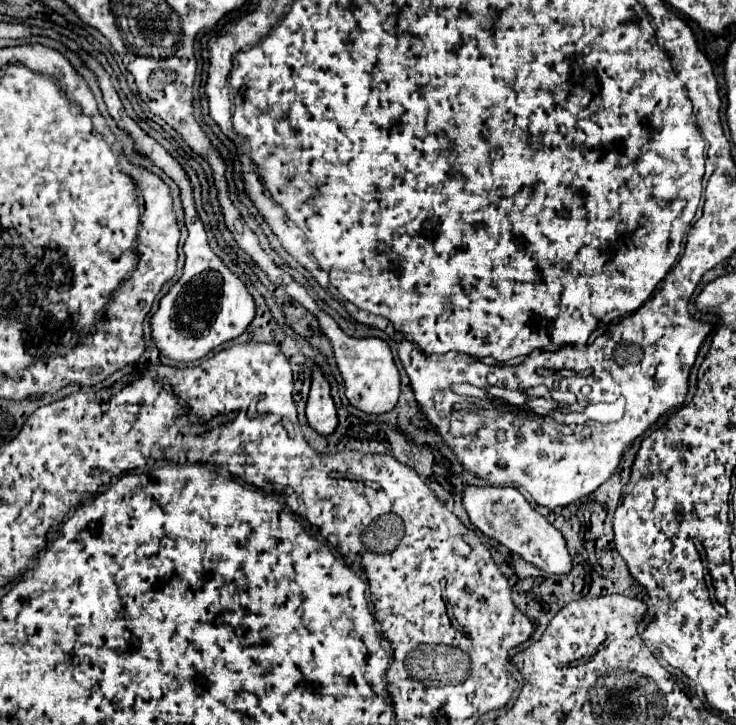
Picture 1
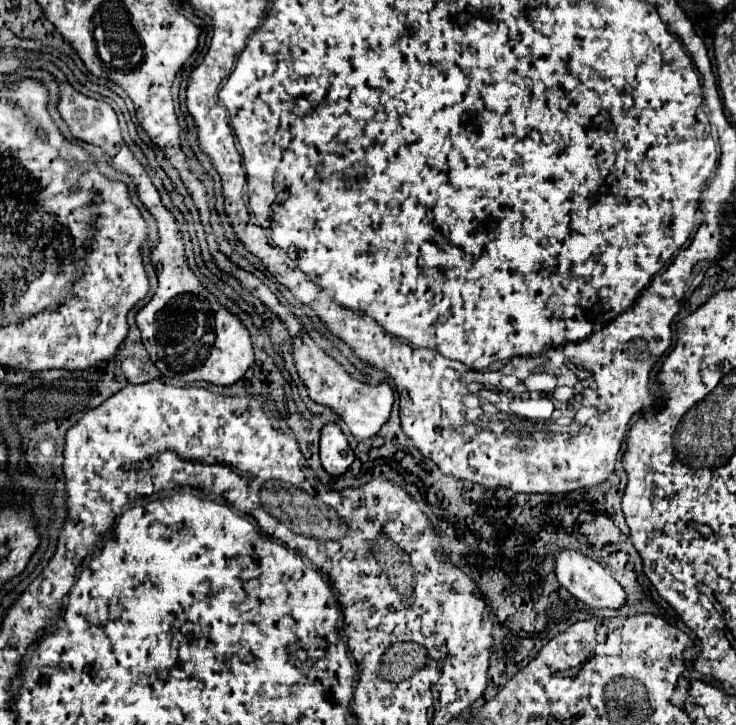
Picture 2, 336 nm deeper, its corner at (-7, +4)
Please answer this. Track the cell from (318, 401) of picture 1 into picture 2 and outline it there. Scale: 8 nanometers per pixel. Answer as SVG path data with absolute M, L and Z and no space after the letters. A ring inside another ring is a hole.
M325 425L321 431L321 465L323 469L333 475L339 477L343 475L351 463L353 463L355 455L345 439L345 435L341 433L339 425Z

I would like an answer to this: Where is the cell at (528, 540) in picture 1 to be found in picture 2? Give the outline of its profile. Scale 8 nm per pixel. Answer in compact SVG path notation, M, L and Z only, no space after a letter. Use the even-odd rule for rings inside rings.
M559 549L555 557L555 571L559 583L575 595L579 601L587 603L589 607L601 607L601 609L621 609L627 603L627 593L623 587L613 579L613 575L595 559L583 555L581 551L571 551L571 549Z

